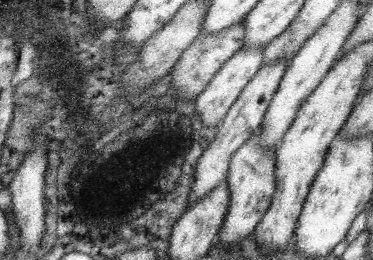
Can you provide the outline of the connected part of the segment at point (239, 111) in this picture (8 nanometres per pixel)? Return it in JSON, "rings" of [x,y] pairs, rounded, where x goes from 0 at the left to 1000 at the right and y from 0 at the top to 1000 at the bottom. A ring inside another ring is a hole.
{"rings":[[[748,231],[708,246],[705,258],[681,288],[681,300],[649,342],[633,392],[617,412],[609,442],[590,481],[582,481],[582,523],[560,565],[552,565],[550,592],[539,600],[525,642],[517,646],[517,677],[525,700],[517,708],[515,735],[507,738],[504,796],[534,765],[544,762],[590,719],[606,700],[614,677],[617,619],[649,565],[689,504],[697,500],[702,458],[732,385],[732,369],[751,331],[753,304],[761,300],[764,273],[772,262],[772,231]]]}

